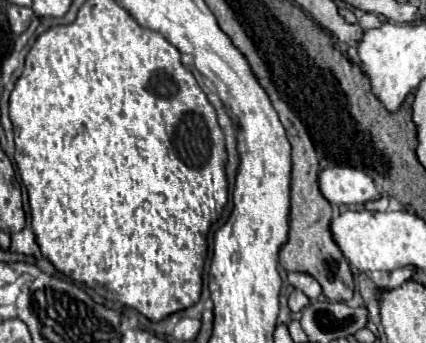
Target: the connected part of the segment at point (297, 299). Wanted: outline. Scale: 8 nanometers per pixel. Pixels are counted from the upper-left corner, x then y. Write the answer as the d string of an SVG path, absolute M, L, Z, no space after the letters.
M294 288L292 294L290 294L290 298L288 298L288 304L290 304L292 312L300 312L308 304L308 298L306 298L306 294L302 290Z

